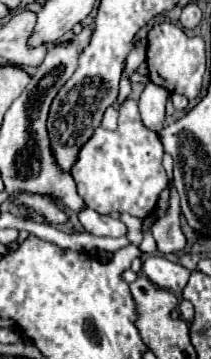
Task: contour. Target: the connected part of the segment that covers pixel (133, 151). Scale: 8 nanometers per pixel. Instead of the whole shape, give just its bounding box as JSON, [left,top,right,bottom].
[71,98,167,218]

